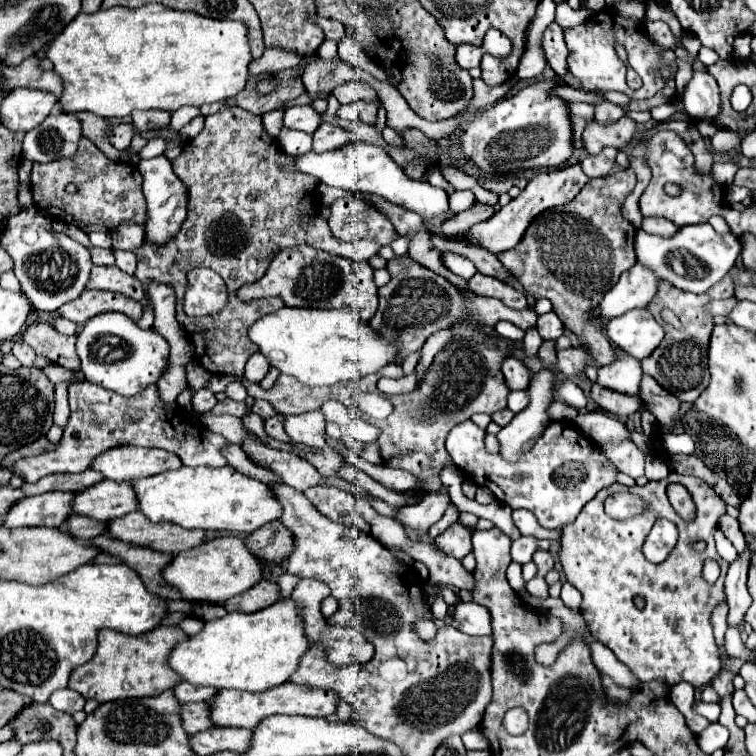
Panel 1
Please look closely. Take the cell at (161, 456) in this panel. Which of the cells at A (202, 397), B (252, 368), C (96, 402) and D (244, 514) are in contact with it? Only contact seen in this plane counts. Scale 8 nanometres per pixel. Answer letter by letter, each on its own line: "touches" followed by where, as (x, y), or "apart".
A: apart
B: apart
C: touches (141, 446)
D: touches (158, 473)

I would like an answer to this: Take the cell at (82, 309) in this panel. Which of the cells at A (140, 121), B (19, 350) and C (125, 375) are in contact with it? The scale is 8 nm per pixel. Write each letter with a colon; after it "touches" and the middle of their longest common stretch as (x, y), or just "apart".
A: apart
B: apart
C: touches (110, 311)

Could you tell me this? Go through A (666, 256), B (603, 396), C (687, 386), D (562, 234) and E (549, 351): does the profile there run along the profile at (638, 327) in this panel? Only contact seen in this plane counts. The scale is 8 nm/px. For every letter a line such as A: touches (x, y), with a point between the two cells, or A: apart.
A: apart
B: apart
C: touches (662, 328)
D: touches (607, 337)
E: apart

